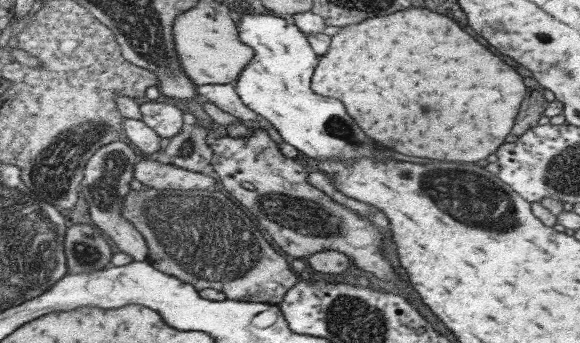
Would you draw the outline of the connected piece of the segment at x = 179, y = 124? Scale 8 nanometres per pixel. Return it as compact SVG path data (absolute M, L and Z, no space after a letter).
M143 100L140 109L142 119L163 138L171 139L187 126L183 123L183 110L173 104Z

